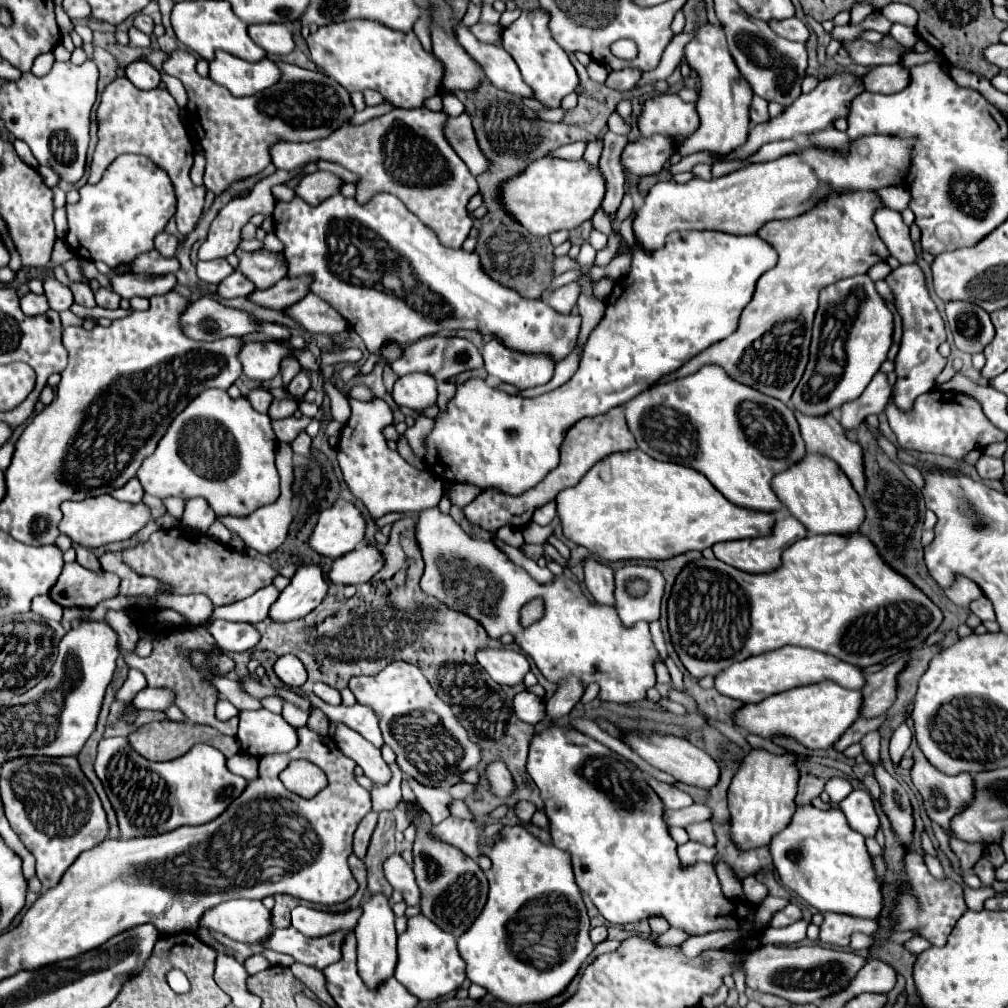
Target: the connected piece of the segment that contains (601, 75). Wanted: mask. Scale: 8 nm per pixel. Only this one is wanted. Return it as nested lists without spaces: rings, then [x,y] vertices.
[[[591,60],[591,62],[589,62],[589,64],[587,65],[587,72],[591,80],[595,80],[595,82],[605,82],[607,70],[605,70],[605,66],[601,66],[599,62]]]

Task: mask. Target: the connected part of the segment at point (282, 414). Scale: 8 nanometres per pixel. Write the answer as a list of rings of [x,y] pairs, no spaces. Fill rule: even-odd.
[[[291,398],[287,400],[273,400],[271,406],[269,406],[269,416],[271,418],[287,418],[287,416],[293,416],[293,412],[299,408],[299,404]]]

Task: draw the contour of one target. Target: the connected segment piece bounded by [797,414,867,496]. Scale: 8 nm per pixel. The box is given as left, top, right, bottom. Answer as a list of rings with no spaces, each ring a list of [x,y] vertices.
[[[797,414],[797,420],[801,426],[801,436],[805,438],[807,452],[837,462],[837,466],[851,480],[855,492],[865,496],[867,476],[863,448],[845,436],[845,430],[835,420],[835,416],[829,414],[829,418],[809,418],[805,414]]]

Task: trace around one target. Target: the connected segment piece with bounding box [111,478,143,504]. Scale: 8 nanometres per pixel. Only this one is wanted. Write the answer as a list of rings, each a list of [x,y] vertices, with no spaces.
[[[133,478],[133,482],[127,482],[123,488],[117,488],[111,496],[117,500],[123,500],[123,502],[137,504],[143,498],[143,490],[141,490],[141,484],[137,482],[137,478]]]

